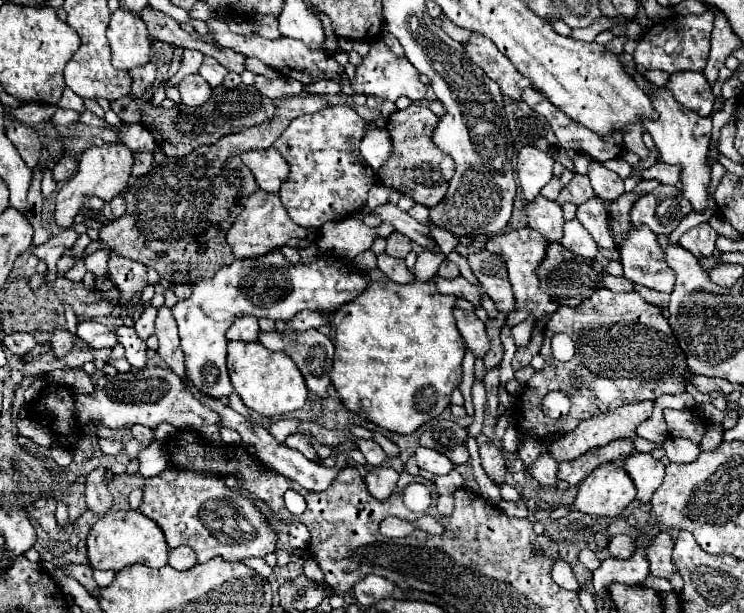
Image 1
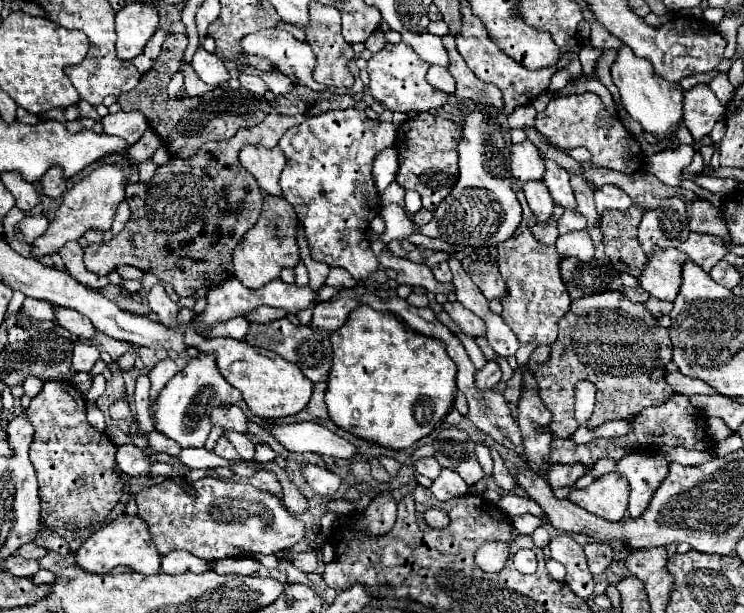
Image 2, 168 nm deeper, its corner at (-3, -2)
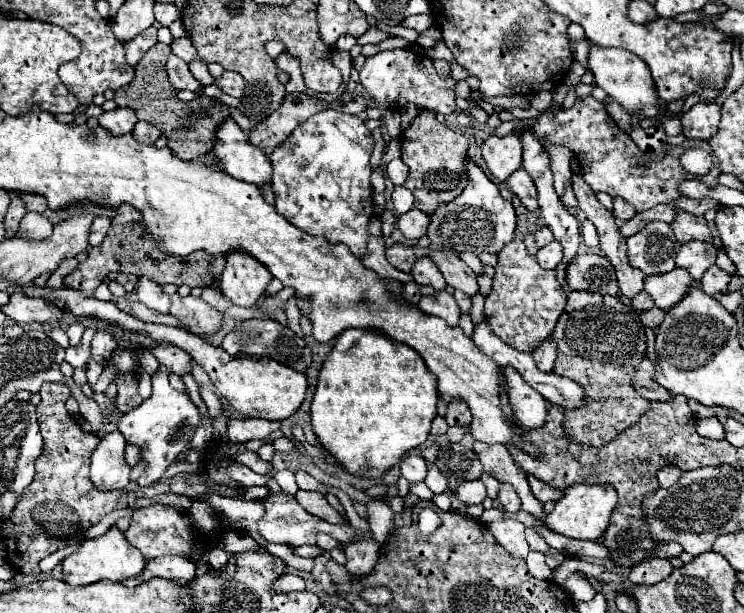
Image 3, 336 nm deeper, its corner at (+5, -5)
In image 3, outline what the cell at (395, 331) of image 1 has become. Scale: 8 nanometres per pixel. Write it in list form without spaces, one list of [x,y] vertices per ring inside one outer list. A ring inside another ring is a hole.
[[[344,330],[328,358],[324,360],[312,400],[312,428],[326,450],[346,468],[346,472],[366,478],[378,478],[390,470],[412,448],[420,446],[436,416],[438,388],[436,376],[430,374],[420,354],[408,344],[394,342],[378,330]]]

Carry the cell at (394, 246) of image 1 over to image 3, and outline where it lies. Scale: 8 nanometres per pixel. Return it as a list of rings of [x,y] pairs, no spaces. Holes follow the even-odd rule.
[[[394,244],[394,246],[386,248],[386,258],[394,268],[398,268],[402,272],[410,272],[414,262],[416,262],[414,248],[412,246],[404,246],[404,244]]]

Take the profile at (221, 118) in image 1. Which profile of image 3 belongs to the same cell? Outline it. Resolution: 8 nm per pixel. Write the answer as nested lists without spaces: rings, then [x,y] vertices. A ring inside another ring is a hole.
[[[154,44],[144,58],[138,62],[136,76],[134,80],[116,90],[114,102],[118,106],[128,106],[136,112],[138,120],[150,122],[152,126],[156,126],[162,136],[168,138],[168,148],[174,152],[174,156],[182,158],[182,160],[192,160],[196,156],[202,156],[206,152],[210,152],[216,144],[216,128],[220,124],[224,124],[230,116],[230,106],[226,106],[220,100],[208,98],[204,94],[198,94],[192,102],[182,102],[174,96],[174,86],[170,84],[168,74],[166,74],[166,58],[170,54],[170,46],[168,44]]]

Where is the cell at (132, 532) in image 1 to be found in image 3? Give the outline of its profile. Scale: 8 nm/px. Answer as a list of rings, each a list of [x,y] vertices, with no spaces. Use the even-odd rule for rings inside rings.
[[[112,526],[106,534],[98,536],[96,540],[84,542],[78,548],[78,552],[66,556],[64,562],[62,562],[62,568],[64,568],[64,582],[68,582],[72,586],[86,586],[86,584],[92,584],[96,580],[122,582],[124,578],[142,574],[142,570],[144,570],[144,556],[140,554],[140,550],[136,550],[124,538],[124,534],[116,526]],[[92,544],[94,544],[94,548],[92,548]]]

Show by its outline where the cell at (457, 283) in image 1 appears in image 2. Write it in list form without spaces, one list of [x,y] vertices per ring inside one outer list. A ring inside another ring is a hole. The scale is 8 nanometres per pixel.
[[[374,239],[370,243],[370,247],[372,247],[372,251],[378,257],[378,261],[380,261],[382,267],[396,271],[396,281],[398,283],[406,283],[406,285],[412,285],[412,287],[414,285],[422,285],[422,287],[426,287],[432,293],[444,293],[444,295],[448,295],[450,291],[454,291],[452,283],[448,283],[448,285],[446,283],[438,283],[432,277],[432,271],[430,271],[428,265],[424,265],[424,263],[422,265],[420,263],[412,263],[408,259],[400,259],[400,257],[390,255],[390,251],[388,251],[388,247],[386,247],[384,241]]]

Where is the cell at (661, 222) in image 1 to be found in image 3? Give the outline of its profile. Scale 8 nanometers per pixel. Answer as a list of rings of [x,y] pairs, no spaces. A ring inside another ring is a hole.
[[[658,220],[648,222],[638,234],[628,238],[628,260],[646,276],[672,270],[678,250],[680,244],[670,224]]]

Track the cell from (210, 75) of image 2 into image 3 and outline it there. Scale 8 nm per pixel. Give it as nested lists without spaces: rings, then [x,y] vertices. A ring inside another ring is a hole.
[[[184,36],[180,40],[174,40],[172,42],[172,52],[176,56],[180,56],[182,60],[186,60],[188,64],[194,62],[194,60],[198,60],[198,52],[196,52],[196,48],[194,48],[194,44],[192,44],[192,40],[188,36]]]

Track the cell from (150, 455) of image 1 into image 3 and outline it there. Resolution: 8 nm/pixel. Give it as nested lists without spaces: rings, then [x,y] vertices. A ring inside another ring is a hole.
[[[120,430],[110,432],[106,438],[102,438],[100,446],[96,446],[92,454],[92,482],[100,486],[102,490],[122,490],[130,482],[130,466],[124,458],[126,448],[124,434]]]

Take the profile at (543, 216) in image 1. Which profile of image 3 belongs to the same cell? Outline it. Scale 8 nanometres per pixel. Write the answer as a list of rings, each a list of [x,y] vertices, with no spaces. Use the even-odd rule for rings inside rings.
[[[518,170],[516,174],[512,174],[512,178],[506,180],[508,188],[520,198],[520,202],[530,210],[538,210],[538,198],[536,198],[536,186],[530,178],[530,174],[526,170]]]

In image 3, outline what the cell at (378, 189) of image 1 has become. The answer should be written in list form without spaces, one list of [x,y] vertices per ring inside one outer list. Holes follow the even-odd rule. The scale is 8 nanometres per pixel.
[[[412,208],[410,212],[398,216],[398,228],[400,232],[410,238],[410,240],[418,240],[424,236],[424,230],[428,228],[428,222],[430,222],[430,216]]]

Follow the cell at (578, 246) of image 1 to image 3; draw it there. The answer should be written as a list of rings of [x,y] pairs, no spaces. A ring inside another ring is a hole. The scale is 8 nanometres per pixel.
[[[552,240],[550,244],[546,244],[544,248],[538,250],[536,258],[538,258],[538,264],[542,268],[552,268],[554,270],[564,258],[564,248],[562,248],[562,244],[558,240]]]

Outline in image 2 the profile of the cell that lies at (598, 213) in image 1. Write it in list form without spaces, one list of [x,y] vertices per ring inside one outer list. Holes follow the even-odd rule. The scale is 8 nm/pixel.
[[[578,175],[570,177],[570,185],[574,189],[576,195],[576,203],[578,203],[578,211],[588,219],[588,229],[598,223],[598,213],[596,213],[596,205],[594,205],[594,191],[592,187]]]

